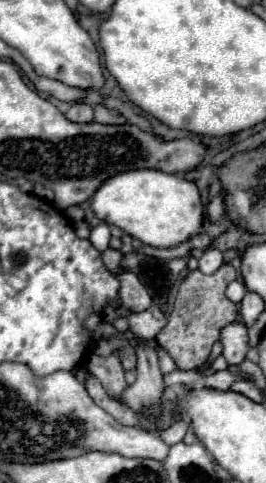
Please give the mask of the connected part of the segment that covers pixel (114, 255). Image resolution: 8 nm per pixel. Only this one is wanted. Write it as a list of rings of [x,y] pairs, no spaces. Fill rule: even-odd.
[[[108,248],[108,250],[102,254],[102,258],[104,258],[106,268],[108,268],[110,272],[118,274],[118,270],[120,270],[120,260],[122,260],[122,252],[120,252],[120,250],[112,250],[112,248]]]

